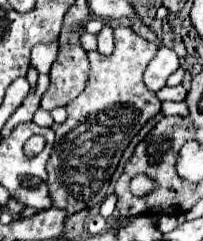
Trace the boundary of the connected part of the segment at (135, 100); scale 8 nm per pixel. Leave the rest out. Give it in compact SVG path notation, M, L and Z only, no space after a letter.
M126 25L114 29L114 43L116 47L110 57L100 55L98 51L88 53L90 77L86 89L66 105L66 121L52 125L56 143L46 165L48 193L52 207L66 211L68 217L104 201L106 185L110 183L124 149L146 121L160 113L160 99L156 93L148 91L142 81L142 73L158 47L138 37Z

